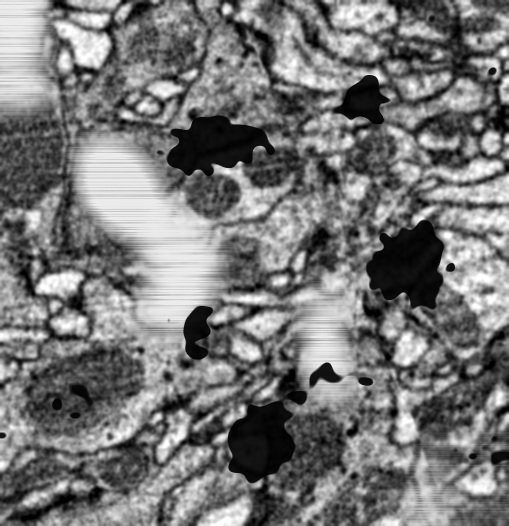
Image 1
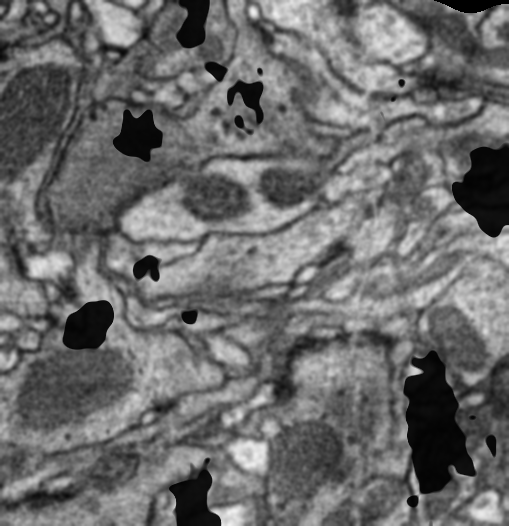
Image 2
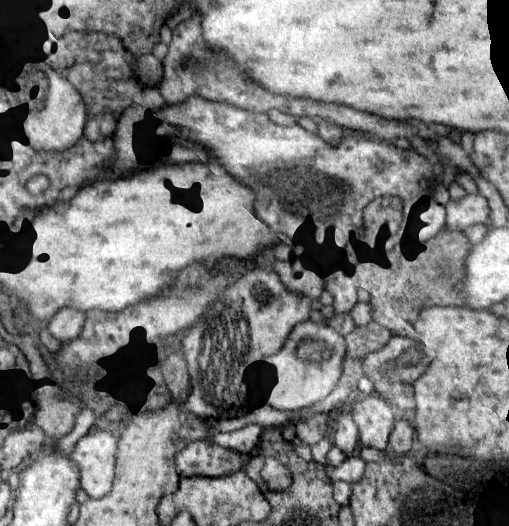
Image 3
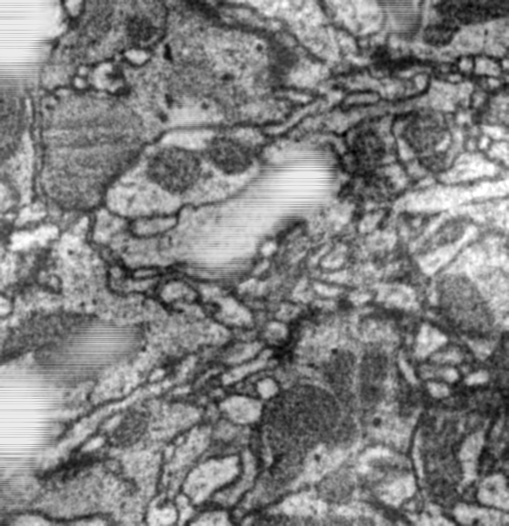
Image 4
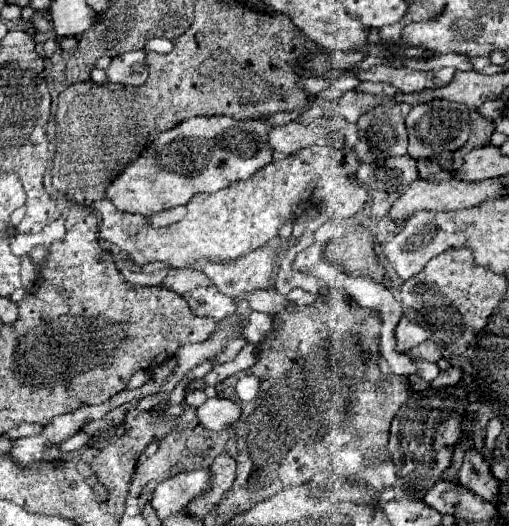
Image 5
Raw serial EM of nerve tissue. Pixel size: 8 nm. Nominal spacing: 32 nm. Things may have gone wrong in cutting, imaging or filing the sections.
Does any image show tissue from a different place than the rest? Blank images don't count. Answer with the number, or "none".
3

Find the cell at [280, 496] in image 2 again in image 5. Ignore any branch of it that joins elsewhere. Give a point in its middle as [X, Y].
[322, 386]

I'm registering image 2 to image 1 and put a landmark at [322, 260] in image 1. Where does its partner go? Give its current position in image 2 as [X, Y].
[333, 271]

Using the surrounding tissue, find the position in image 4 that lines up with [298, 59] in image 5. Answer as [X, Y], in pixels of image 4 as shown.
[289, 69]

